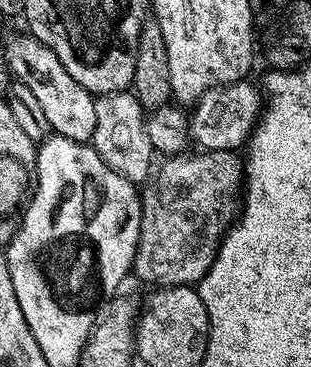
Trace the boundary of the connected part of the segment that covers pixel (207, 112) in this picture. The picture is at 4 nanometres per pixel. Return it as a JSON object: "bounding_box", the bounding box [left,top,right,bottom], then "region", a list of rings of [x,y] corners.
{"bounding_box":[189,78,262,152],"region":[[[243,78],[225,86],[214,86],[208,89],[194,104],[194,112],[190,114],[189,119],[189,133],[191,139],[194,142],[197,141],[203,151],[225,150],[232,152],[238,146],[243,147],[251,137],[262,112],[262,94],[257,85],[255,87],[248,81],[249,79]]]}

